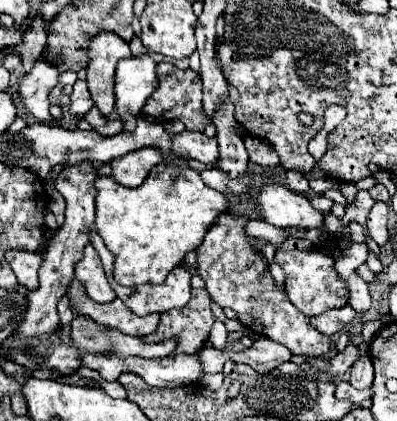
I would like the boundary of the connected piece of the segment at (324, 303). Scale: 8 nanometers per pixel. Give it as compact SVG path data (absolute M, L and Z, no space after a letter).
M315 244L311 250L277 250L275 262L285 270L285 290L289 300L305 314L305 316L319 316L333 308L343 308L349 300L347 282L335 270L335 258L331 256L329 244Z

